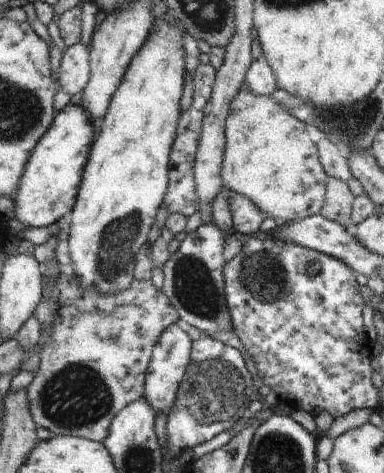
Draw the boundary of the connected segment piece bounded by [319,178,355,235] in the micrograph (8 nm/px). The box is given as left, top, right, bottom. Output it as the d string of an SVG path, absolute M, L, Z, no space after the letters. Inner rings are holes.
M329 178L326 183L326 202L319 214L332 222L336 221L351 235L354 235L355 226L350 224L354 197L346 182Z

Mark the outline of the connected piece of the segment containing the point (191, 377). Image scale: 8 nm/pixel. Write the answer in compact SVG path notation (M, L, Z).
M208 336L191 341L190 362L172 410L167 414L168 448L172 457L208 442L223 430L232 428L240 418L250 417L249 404L257 394L252 375L238 349Z

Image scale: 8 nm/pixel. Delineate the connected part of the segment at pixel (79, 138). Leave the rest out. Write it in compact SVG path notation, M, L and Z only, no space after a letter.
M73 102L56 112L52 124L32 148L30 158L26 160L13 199L16 219L26 227L46 228L69 217L82 182L84 164L94 140L92 123L84 107Z

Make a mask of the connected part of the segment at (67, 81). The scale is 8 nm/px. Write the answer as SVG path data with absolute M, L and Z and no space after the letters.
M80 41L68 47L60 64L59 90L71 95L80 95L90 80L89 47Z

